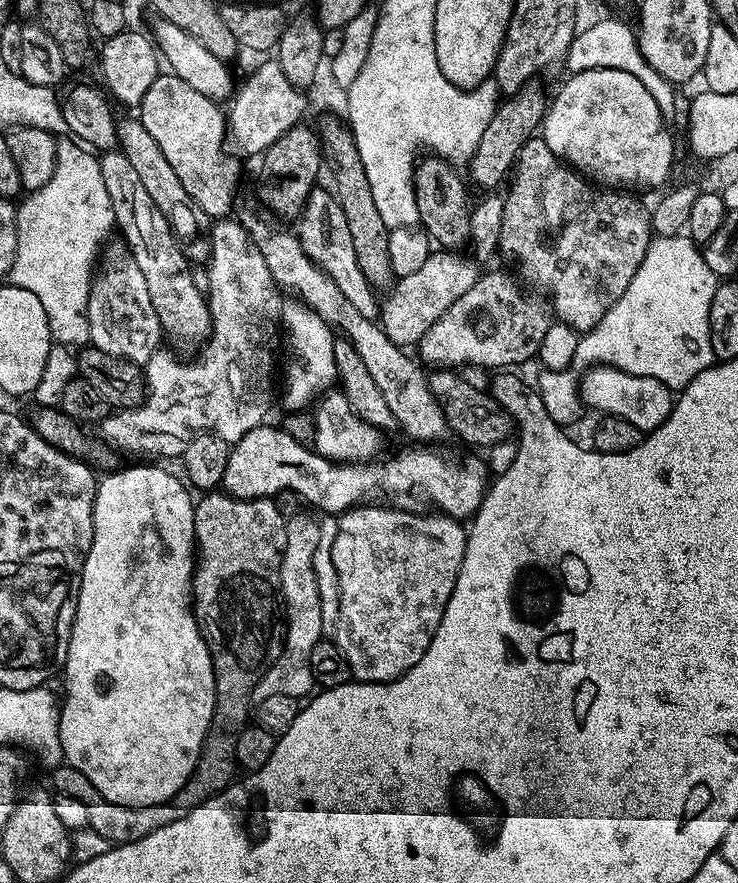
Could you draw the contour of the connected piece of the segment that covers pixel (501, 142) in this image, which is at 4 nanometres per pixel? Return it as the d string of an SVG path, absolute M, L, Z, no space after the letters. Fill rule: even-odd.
M533 82L507 97L497 107L494 118L490 118L486 130L482 130L478 150L474 150L471 160L466 165L466 171L472 175L472 180L478 187L488 188L484 190L496 190L500 183L503 185L516 167L516 159L520 157L522 146L527 140L533 139L543 125L546 96L544 100L544 92L538 85L539 83Z

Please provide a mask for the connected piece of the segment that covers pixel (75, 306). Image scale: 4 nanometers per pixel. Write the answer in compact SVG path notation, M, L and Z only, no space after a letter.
M64 138L56 146L56 165L50 182L37 192L27 193L16 210L18 254L12 267L11 283L30 290L41 299L49 319L49 330L55 343L65 346L84 346L88 339L88 299L94 269L106 241L113 235L114 213L106 182L102 178L100 161L83 143Z

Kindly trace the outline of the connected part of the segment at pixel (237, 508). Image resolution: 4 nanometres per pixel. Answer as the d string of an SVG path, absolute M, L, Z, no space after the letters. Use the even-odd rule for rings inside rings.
M212 490L201 496L204 497L201 500L199 497L194 504L196 509L194 514L195 551L198 553L198 559L194 564L192 598L196 620L200 623L200 632L204 635L212 655L216 679L216 705L208 727L208 738L204 741L204 748L200 751L192 777L184 783L182 790L178 790L176 796L168 799L167 804L131 808L121 804L111 804L109 800L104 799L94 786L94 782L90 782L90 778L86 778L82 770L72 767L67 762L61 763L53 771L57 771L52 776L52 784L57 788L55 791L62 796L78 798L78 802L86 802L90 810L89 827L98 834L102 834L102 838L106 838L113 845L129 844L146 838L146 834L154 834L154 830L162 830L162 826L170 826L170 822L178 822L178 818L190 814L190 810L221 795L229 787L227 784L231 782L232 775L238 772L236 763L238 737L242 735L244 728L249 727L248 714L250 718L254 708L252 691L282 644L282 632L278 627L278 621L284 611L284 595L280 593L280 571L282 570L282 554L286 550L286 518L280 513L279 506L272 498L243 500L229 496L223 490Z

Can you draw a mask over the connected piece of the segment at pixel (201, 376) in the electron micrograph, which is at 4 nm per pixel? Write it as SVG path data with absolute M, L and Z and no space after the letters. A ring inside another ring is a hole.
M220 218L211 225L208 234L208 259L206 261L208 267L208 288L206 284L206 299L208 301L208 309L210 310L210 318L212 319L212 331L208 333L206 343L199 349L198 355L187 364L184 360L179 360L171 351L158 350L152 357L148 359L146 367L143 369L146 381L146 395L143 400L134 408L124 409L128 413L128 424L132 424L132 428L136 428L136 449L131 455L136 458L152 458L148 456L176 456L183 457L184 445L191 442L193 436L202 432L212 432L216 436L224 437L229 446L237 444L246 434L250 434L250 430L261 427L265 423L264 415L268 412L268 403L272 400L272 335L281 331L280 323L280 306L282 303L281 289L277 288L272 270L266 266L264 261L264 253L258 250L258 246L254 246L254 242L250 238L247 231L235 218Z

